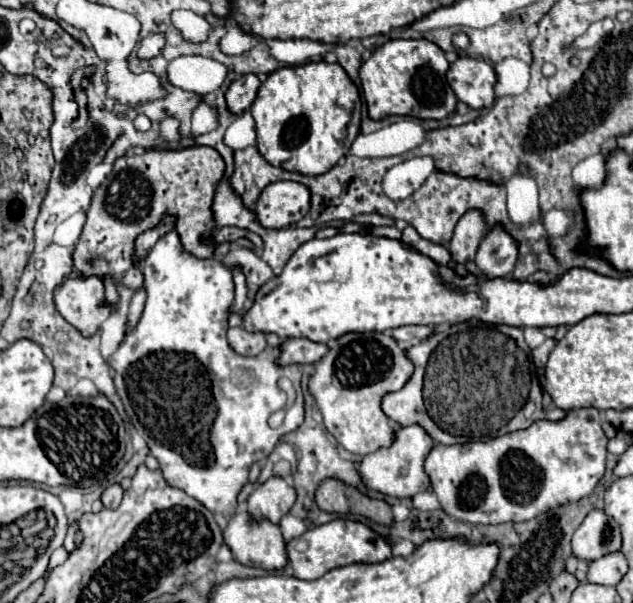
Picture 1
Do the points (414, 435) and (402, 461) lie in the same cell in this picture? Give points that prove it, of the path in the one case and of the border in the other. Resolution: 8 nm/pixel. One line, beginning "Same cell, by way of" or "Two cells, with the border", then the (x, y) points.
Same cell, by way of (405, 448)

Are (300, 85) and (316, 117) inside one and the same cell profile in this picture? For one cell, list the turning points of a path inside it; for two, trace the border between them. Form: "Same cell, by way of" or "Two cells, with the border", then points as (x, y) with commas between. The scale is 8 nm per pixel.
Same cell, by way of (307, 91), (312, 114)

